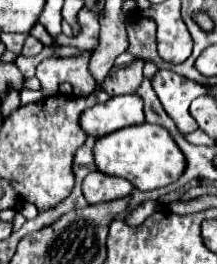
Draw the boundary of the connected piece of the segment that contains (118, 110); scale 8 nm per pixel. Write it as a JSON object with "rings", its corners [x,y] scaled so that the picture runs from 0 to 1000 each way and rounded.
{"rings":[[[645,360],[516,367],[498,390],[433,398],[369,436],[369,481],[424,519],[479,519],[544,489],[664,466],[664,383]]]}

